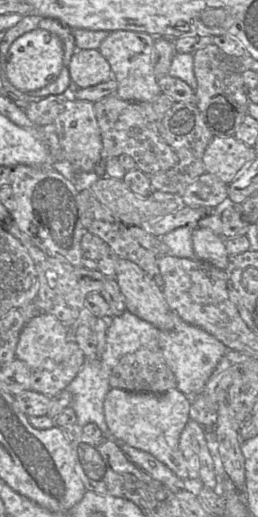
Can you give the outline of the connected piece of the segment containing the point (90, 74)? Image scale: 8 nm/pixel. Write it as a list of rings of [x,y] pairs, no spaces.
[[[76,50],[69,64],[69,74],[75,88],[88,88],[112,79],[108,61],[99,50]]]

